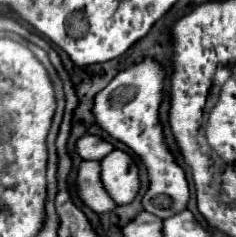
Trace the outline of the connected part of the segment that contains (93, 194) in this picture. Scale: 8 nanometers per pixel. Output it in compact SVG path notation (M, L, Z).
M82 161L78 171L78 193L82 201L94 209L96 213L114 211L118 205L108 195L102 179L100 179L100 163L98 161Z

